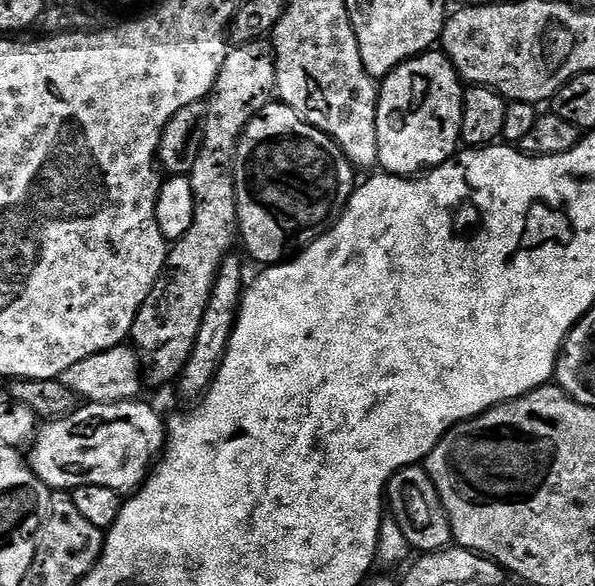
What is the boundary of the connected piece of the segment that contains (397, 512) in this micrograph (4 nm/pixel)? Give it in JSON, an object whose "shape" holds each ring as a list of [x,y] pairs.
{"shape":[[[424,466],[404,467],[396,471],[385,487],[385,499],[388,514],[397,522],[399,529],[403,529],[403,537],[407,537],[414,552],[442,551],[453,543],[447,509],[443,509],[443,501]]]}

